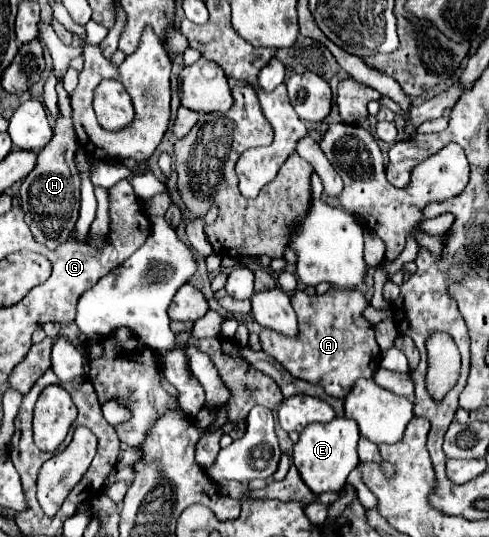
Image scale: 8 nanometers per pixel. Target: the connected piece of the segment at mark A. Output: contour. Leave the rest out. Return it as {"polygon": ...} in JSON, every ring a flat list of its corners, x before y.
{"polygon":[[333,287,323,295,295,291,291,303,299,317,299,337,291,339,272,329,262,328,259,338,263,351,277,359,293,377,321,385,325,393,333,397,345,397,357,379,373,377,381,355,375,343,375,331,363,317,367,299,359,289]]}

